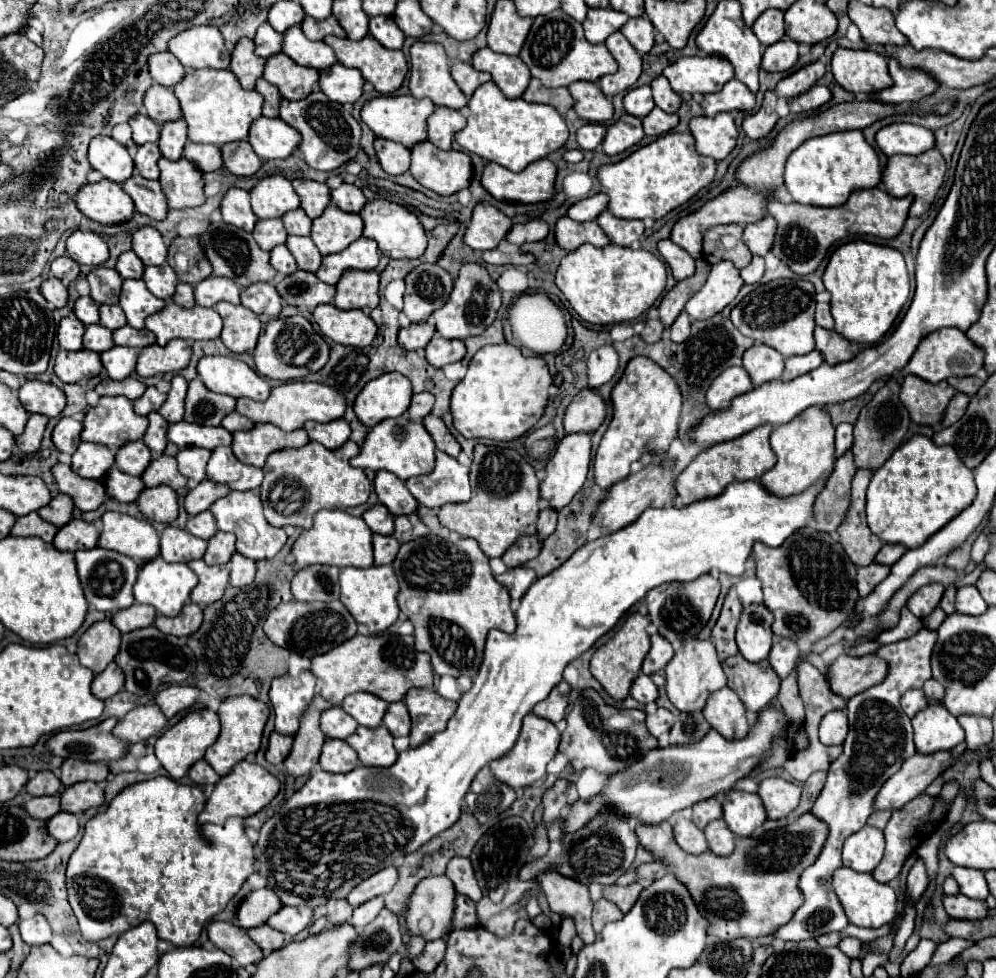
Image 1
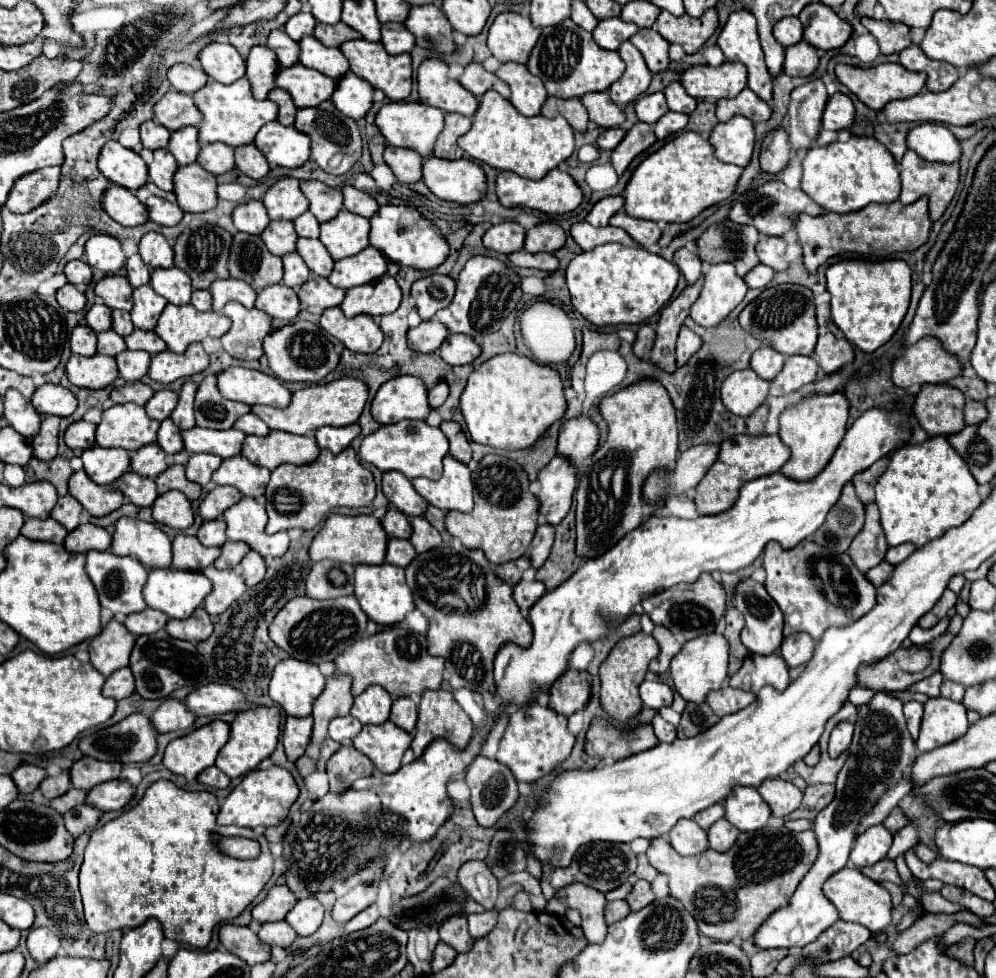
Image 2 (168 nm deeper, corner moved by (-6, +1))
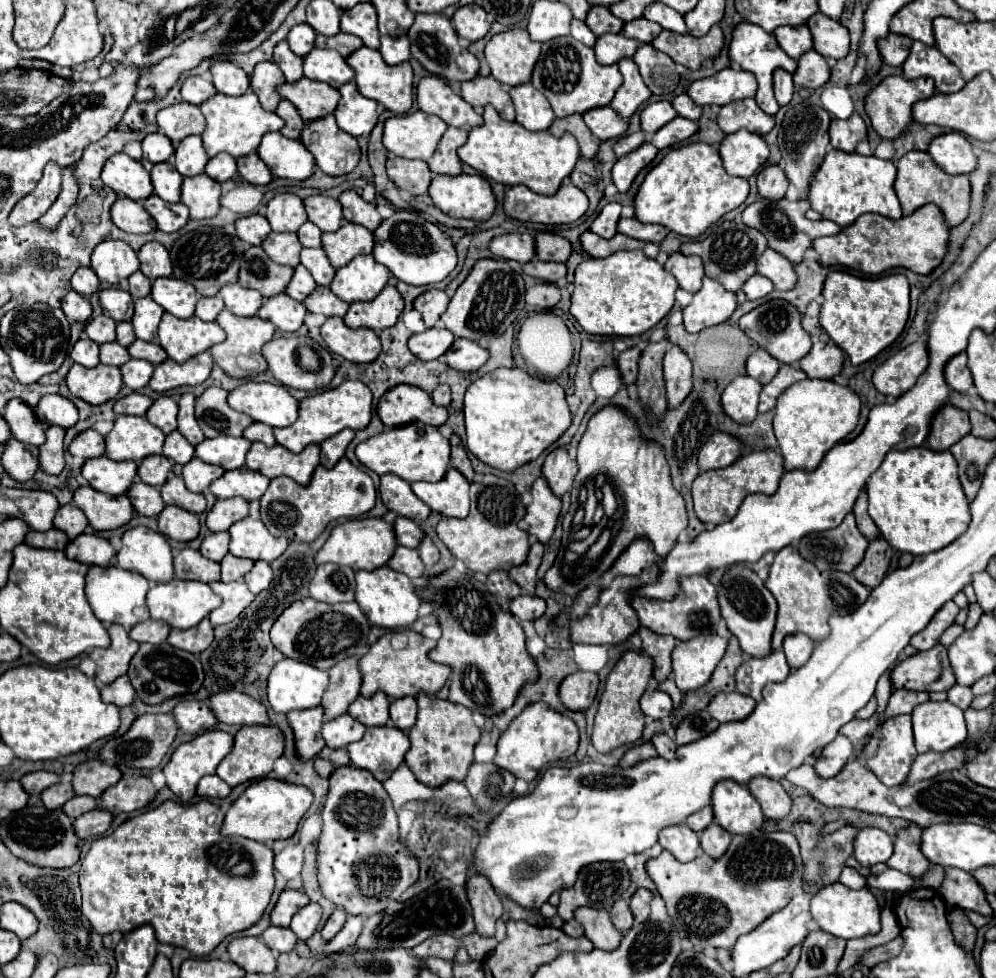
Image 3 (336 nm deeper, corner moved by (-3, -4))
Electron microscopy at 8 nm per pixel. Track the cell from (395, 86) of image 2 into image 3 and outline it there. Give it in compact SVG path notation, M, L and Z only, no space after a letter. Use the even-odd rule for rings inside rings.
M362 46L354 54L350 54L346 58L346 62L356 72L356 84L360 88L362 96L376 100L378 104L382 104L386 110L390 110L394 114L406 114L410 110L410 106L414 102L414 86L412 86L412 66L408 62L404 62L400 66L390 66L382 60L378 50L366 48L366 46Z

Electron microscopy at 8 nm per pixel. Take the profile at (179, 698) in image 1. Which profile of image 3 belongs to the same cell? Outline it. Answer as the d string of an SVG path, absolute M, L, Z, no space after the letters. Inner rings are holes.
M222 692L210 696L208 704L216 718L224 724L238 724L238 726L268 726L272 724L262 702L256 702L252 696L242 692Z

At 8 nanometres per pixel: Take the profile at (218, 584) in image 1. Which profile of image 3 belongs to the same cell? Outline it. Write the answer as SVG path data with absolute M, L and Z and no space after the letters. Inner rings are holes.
M236 580L236 582L212 582L210 584L212 590L224 598L224 604L220 608L216 608L212 614L210 614L210 622L212 626L220 626L220 624L228 624L232 622L234 618L238 618L246 606L252 604L254 600L254 594L248 590L248 586L242 582L242 580Z

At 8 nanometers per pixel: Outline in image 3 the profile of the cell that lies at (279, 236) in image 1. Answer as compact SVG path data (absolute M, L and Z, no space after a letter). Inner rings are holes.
M270 232L268 238L264 240L262 248L270 256L270 260L274 260L278 264L292 266L292 268L296 268L300 264L302 244L294 232L284 232L284 234Z

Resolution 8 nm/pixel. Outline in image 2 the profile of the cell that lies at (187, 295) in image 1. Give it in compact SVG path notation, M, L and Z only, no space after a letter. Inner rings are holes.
M205 289L201 291L193 291L191 295L191 305L197 309L197 311L207 311L211 309L211 293Z

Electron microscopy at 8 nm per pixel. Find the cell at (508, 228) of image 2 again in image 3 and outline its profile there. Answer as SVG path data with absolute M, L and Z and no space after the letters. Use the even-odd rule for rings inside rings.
M504 234L490 242L490 250L506 260L516 260L520 264L530 262L536 256L532 234Z

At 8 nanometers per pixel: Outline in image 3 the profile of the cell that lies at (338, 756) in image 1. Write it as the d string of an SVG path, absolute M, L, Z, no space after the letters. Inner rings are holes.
M356 766L336 768L322 812L316 878L322 896L348 916L370 918L418 880L418 860L400 840L398 816L382 782Z

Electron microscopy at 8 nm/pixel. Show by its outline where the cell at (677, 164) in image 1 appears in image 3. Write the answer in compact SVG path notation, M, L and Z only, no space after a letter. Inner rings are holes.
M694 142L670 150L658 166L654 166L642 182L634 208L640 222L662 224L668 230L696 238L706 232L724 214L738 208L748 198L748 180L726 174L718 148L704 142Z

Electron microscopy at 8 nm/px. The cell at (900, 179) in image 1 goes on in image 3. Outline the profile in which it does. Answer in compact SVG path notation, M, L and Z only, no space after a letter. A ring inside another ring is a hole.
M908 152L898 162L898 178L894 184L894 190L898 194L898 200L902 204L904 216L912 214L916 208L932 202L944 210L948 226L958 226L968 218L970 212L970 178L968 176L952 176L946 174L926 152Z

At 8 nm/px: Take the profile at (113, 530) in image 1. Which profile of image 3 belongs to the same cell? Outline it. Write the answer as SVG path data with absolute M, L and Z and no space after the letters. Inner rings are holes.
M136 526L124 532L122 550L116 554L116 564L122 570L138 572L150 582L170 582L174 578L172 550L168 540L146 526Z

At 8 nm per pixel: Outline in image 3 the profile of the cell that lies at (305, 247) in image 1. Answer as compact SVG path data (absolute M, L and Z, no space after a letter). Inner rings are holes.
M302 248L300 262L310 270L316 284L330 286L334 280L334 266L328 262L328 256L322 248Z

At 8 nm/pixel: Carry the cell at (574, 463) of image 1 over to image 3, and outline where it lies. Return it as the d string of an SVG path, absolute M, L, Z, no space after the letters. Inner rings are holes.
M538 478L532 484L530 492L532 492L532 504L526 508L526 516L518 522L518 526L520 530L534 536L538 542L546 544L554 534L562 502L552 494L552 490L548 490L544 478Z

